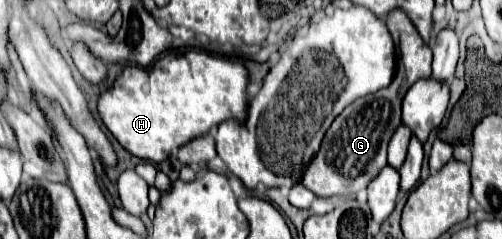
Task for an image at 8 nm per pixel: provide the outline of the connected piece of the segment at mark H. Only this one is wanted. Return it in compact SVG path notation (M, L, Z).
M184 51L184 53L168 53L154 61L150 67L138 67L128 65L120 71L116 81L108 85L104 93L98 97L98 115L102 123L108 127L108 131L116 137L116 141L132 155L160 163L164 161L174 147L182 147L194 137L206 135L212 125L218 125L228 119L240 119L246 117L246 85L248 85L248 73L244 65L232 63L224 57L208 55L206 51Z

